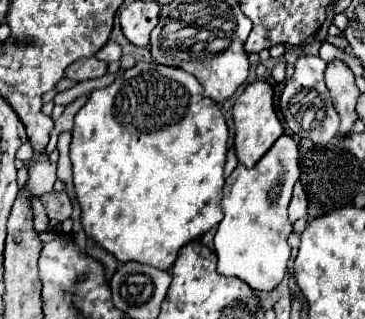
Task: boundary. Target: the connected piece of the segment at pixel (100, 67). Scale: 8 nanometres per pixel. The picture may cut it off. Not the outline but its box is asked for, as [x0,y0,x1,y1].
[65,58,107,82]

